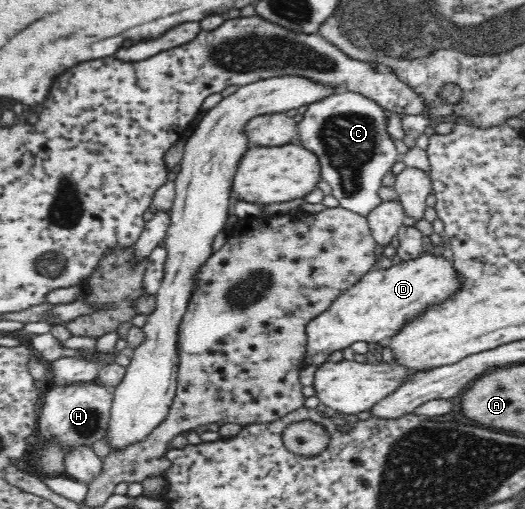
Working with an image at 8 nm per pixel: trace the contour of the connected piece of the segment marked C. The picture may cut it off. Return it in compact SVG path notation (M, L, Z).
M341 91L339 94L327 95L315 103L310 103L303 120L297 124L299 142L315 155L321 162L322 178L332 187L333 197L337 198L339 207L366 217L373 209L381 205L379 188L385 173L401 158L393 138L387 132L388 117L385 109L375 101L353 92Z

